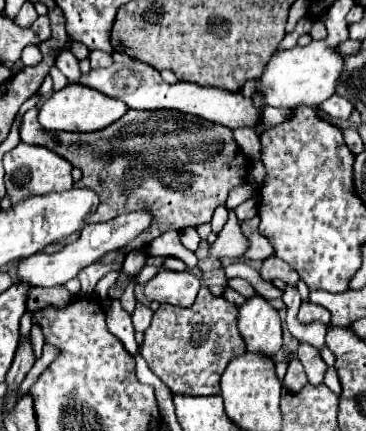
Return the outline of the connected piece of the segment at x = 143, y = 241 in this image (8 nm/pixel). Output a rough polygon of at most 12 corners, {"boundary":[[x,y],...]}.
{"boundary":[[129,109],[95,133],[51,133],[21,141],[83,171],[101,197],[87,223],[137,209],[151,227],[209,223],[249,159],[231,129]]}

